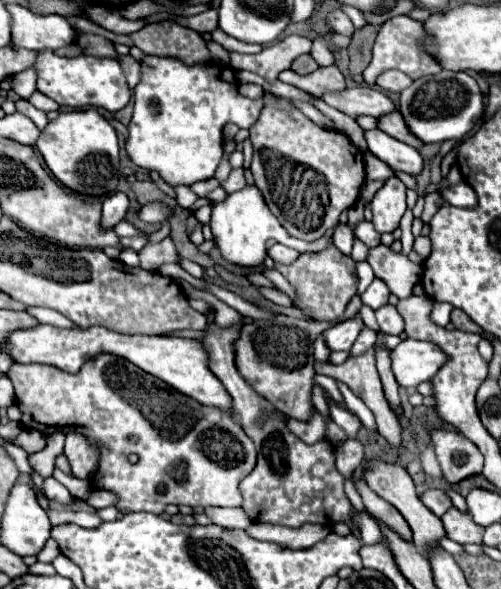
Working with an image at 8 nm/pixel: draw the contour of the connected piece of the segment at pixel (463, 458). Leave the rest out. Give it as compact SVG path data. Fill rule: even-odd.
M435 430L431 434L431 444L449 484L457 484L469 476L481 474L483 456L479 448L463 434L451 430Z

